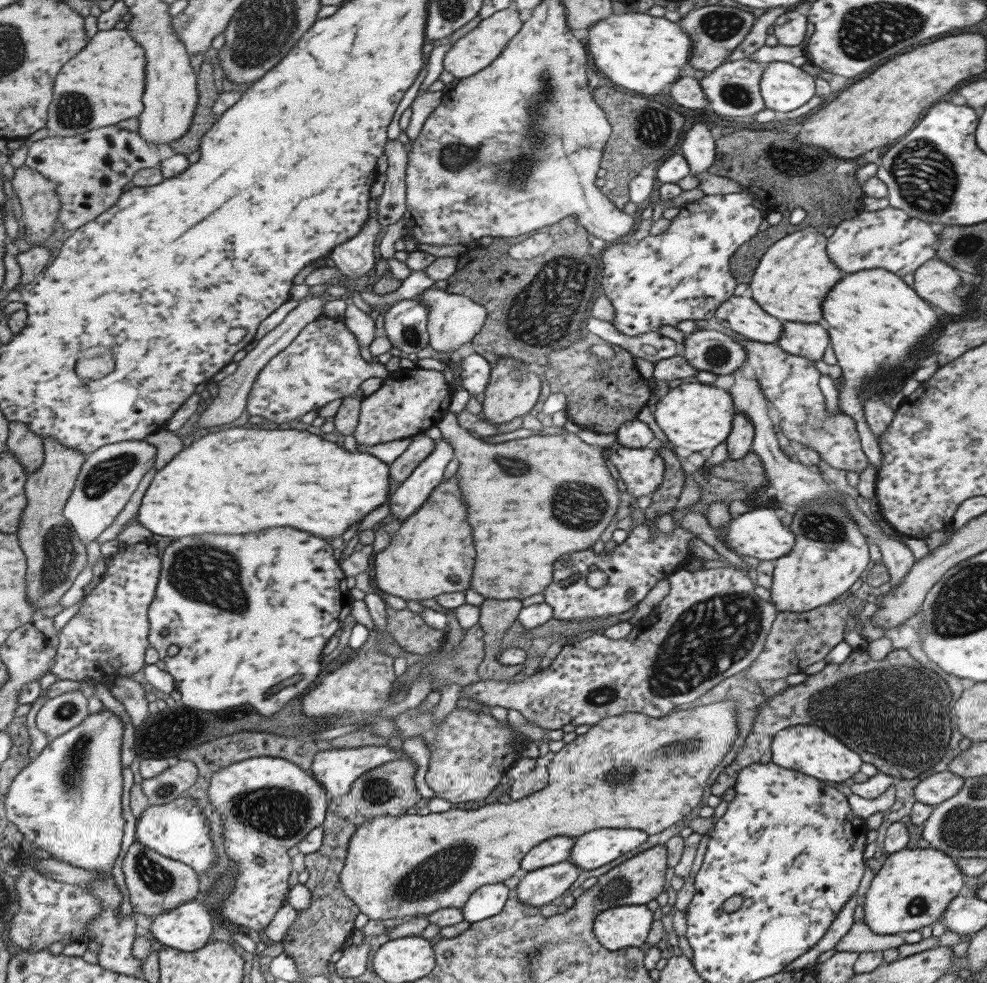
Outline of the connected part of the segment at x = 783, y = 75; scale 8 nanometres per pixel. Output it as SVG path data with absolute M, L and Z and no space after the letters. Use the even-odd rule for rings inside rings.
M788 62L765 63L759 81L759 94L764 108L789 112L813 98L814 77Z

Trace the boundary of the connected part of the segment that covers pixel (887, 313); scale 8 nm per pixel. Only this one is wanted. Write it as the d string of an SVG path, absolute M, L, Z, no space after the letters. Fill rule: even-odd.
M870 268L869 270L861 270L859 272L855 272L855 274L849 274L849 276L845 276L845 278L841 278L839 280L839 284L835 284L835 288L831 288L831 292L825 296L825 300L823 300L823 322L825 322L825 330L827 330L827 334L829 334L829 344L833 346L833 352L836 358L836 364L841 369L840 382L838 391L838 407L840 408L840 412L850 416L854 420L854 425L856 432L860 439L860 446L862 452L865 454L867 461L873 465L874 470L879 470L879 466L881 466L881 455L879 455L879 448L875 442L875 438L873 438L873 433L871 430L867 428L867 423L865 422L864 412L862 411L862 406L860 404L860 395L859 392L867 386L867 382L871 382L871 380L875 380L875 378L889 378L893 372L897 372L899 370L899 366L903 364L904 360L909 358L909 354L923 342L923 340L927 340L929 338L929 334L937 328L937 316L935 312L919 298L919 296L915 296L915 292L911 290L911 288L907 288L907 284L900 279L900 277L895 276L892 272L887 270L883 270L882 268ZM889 363L889 368L887 368L887 372L891 372L891 374L885 374L884 370L881 372L880 364Z

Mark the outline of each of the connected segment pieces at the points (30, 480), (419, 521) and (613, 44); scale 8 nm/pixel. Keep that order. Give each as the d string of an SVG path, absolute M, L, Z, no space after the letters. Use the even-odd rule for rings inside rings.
M43 438L42 446L43 464L24 479L25 507L16 532L21 552L26 559L26 595L36 611L58 604L62 594L87 566L85 544L81 544L72 524L62 515L62 508L71 495L85 456L59 444L53 438Z
M455 477L442 480L429 494L427 501L411 513L406 520L401 521L400 527L390 539L389 545L373 558L373 572L375 572L373 576L379 590L385 594L399 596L404 601L420 601L433 598L443 592L461 592L470 588L475 550L473 550L471 528L465 522L467 510L463 506L459 487Z
M626 13L597 21L587 29L587 52L600 72L615 84L641 94L665 94L688 63L692 49L690 38L677 23L649 14Z

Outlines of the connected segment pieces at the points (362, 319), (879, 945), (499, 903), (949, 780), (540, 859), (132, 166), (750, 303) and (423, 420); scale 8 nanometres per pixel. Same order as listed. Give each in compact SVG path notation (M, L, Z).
M347 294L344 301L346 308L342 316L343 324L355 337L359 355L368 363L372 363L368 345L374 337L374 320L356 307L356 299L352 298L351 294Z
M853 922L850 930L833 947L835 952L872 952L884 951L890 948L897 949L905 944L905 934L873 934L865 922Z
M503 883L484 884L477 887L460 909L463 920L471 924L495 916L501 912L509 896L511 891Z
M947 770L932 774L915 785L914 799L933 807L957 794L963 781L963 777Z
M554 836L547 840L542 840L538 845L531 848L529 852L526 852L521 859L521 873L568 860L574 839L574 837L568 836Z
M115 125L92 128L87 132L68 137L47 136L28 143L24 165L36 170L39 174L56 182L56 193L60 200L60 209L56 219L57 227L74 231L99 214L105 212L117 202L122 193L121 188L132 179L133 174L142 168L151 168L159 164L159 144L146 142L135 131L118 129Z
M731 295L714 312L723 328L760 343L775 343L782 334L782 321L763 312L750 297Z
M422 367L398 369L389 372L380 387L360 401L353 438L357 444L373 446L381 443L413 438L427 429L436 427L447 412L453 391L445 382L442 372Z

